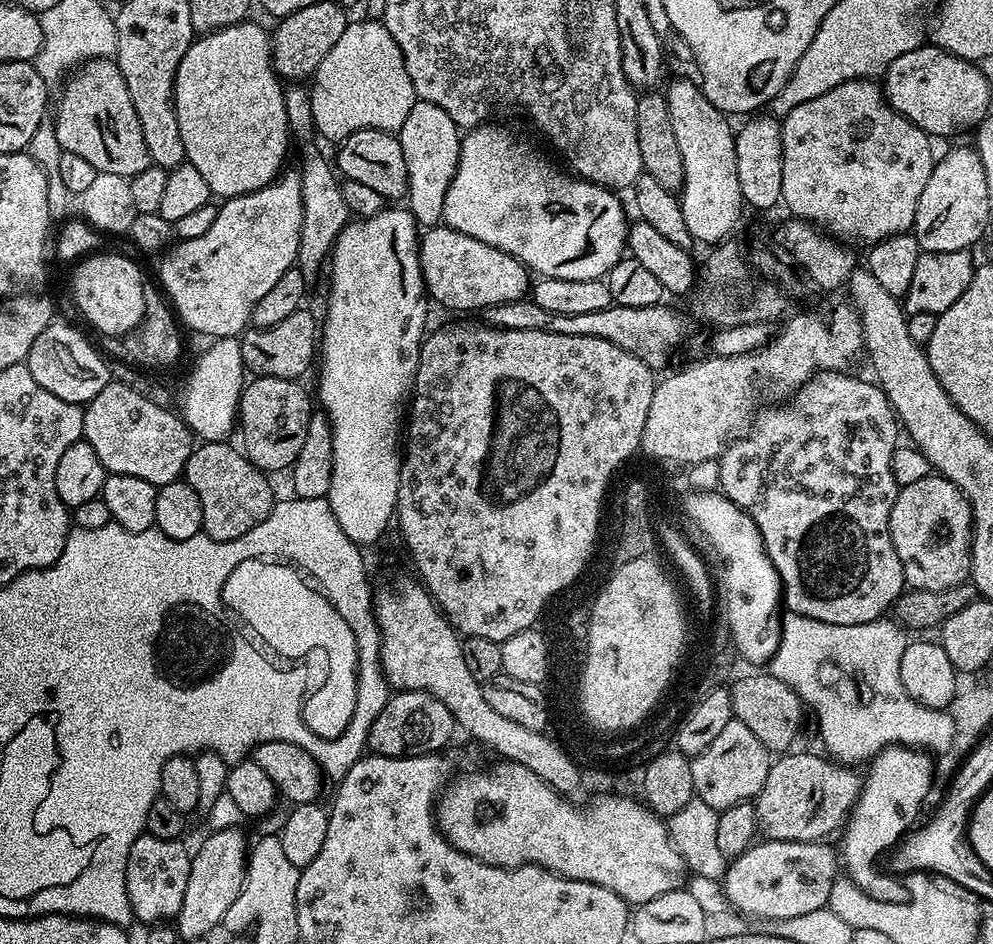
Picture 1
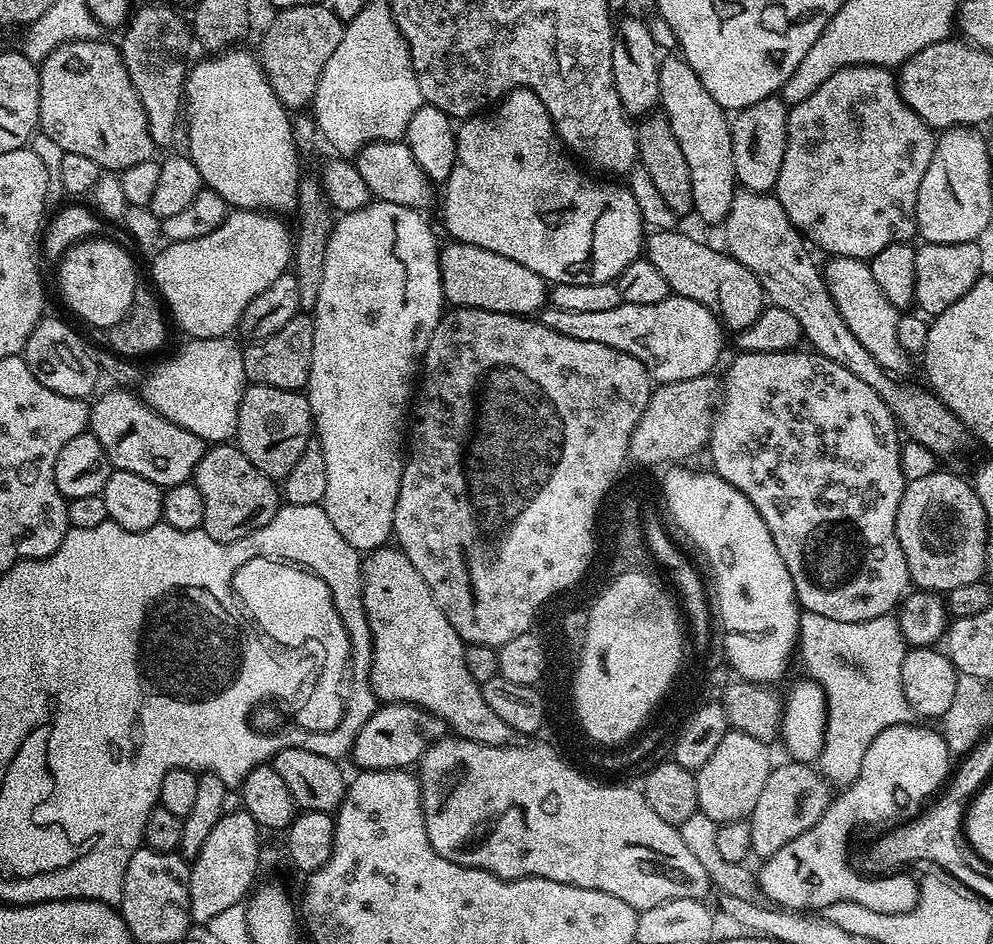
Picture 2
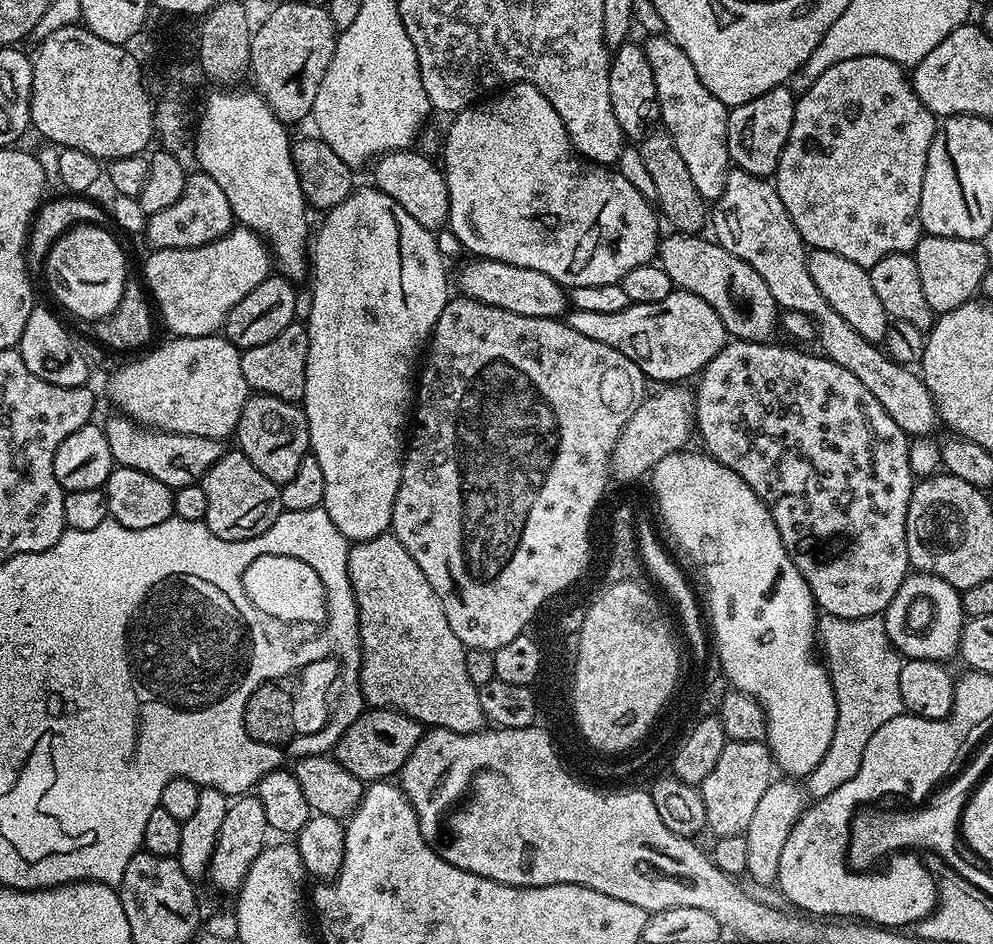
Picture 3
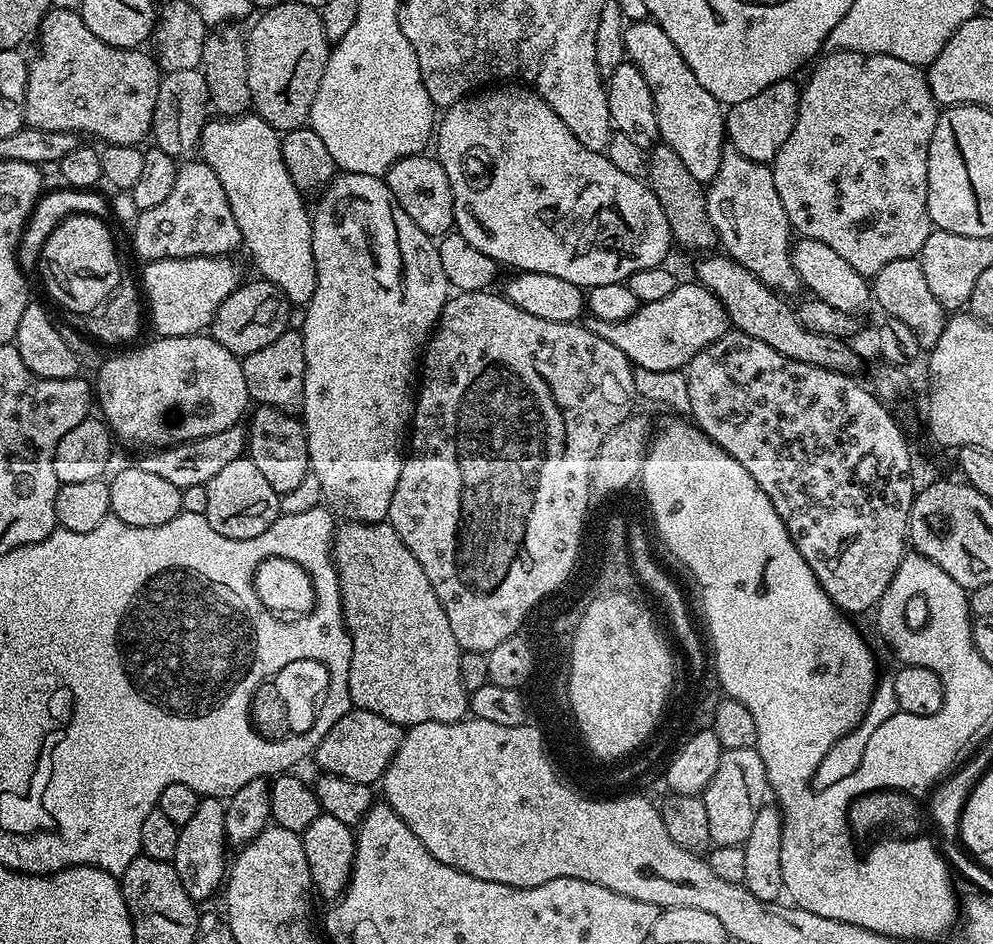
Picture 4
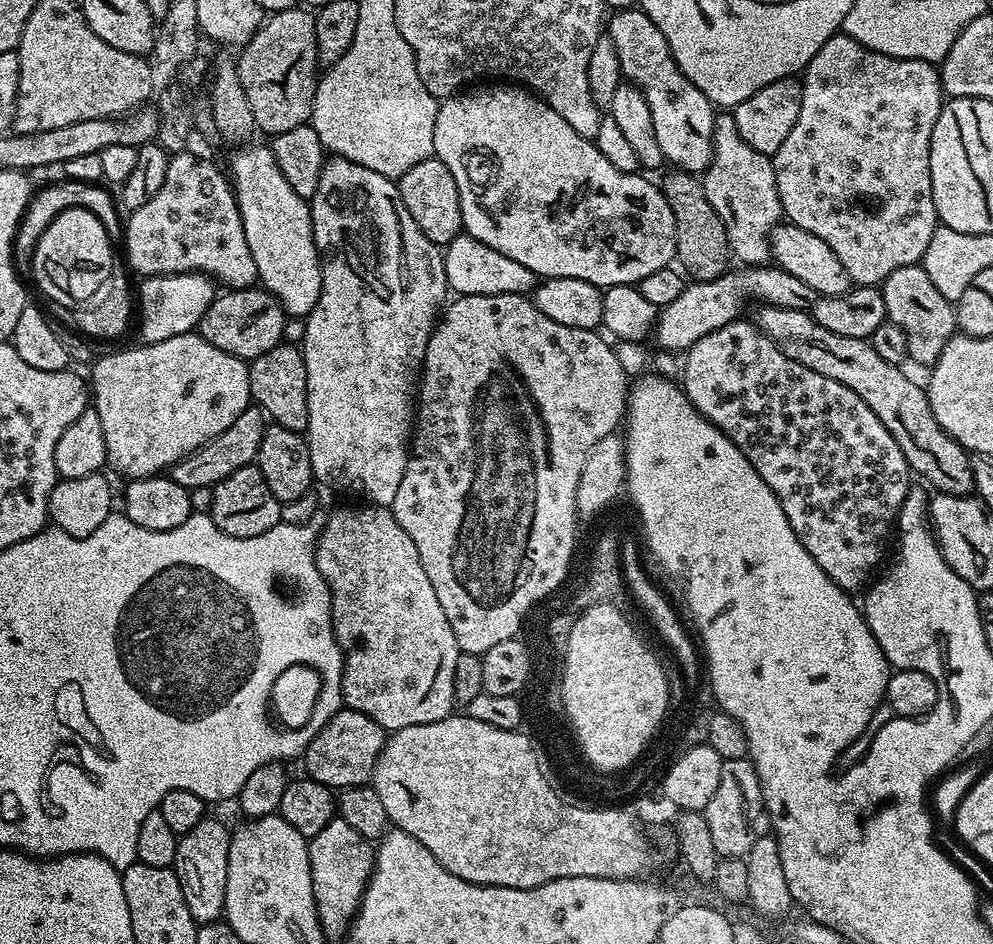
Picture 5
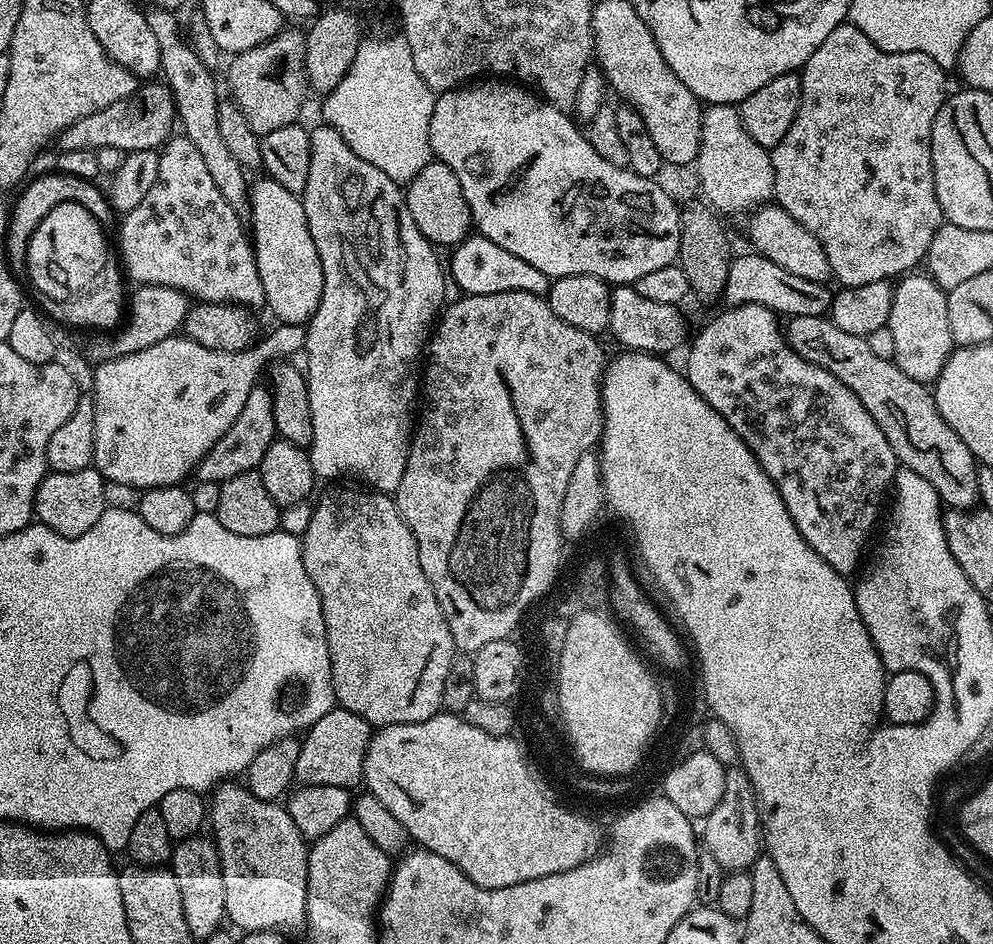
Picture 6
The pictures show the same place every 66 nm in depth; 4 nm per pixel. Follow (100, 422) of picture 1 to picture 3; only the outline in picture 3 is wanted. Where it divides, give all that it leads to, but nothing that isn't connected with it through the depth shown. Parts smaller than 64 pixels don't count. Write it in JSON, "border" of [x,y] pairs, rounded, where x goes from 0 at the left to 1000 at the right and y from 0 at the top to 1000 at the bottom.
{"border":[[[124,439],[116,440],[103,449],[114,488],[122,496],[143,498],[143,502],[151,502],[151,506],[167,511],[167,515],[174,519],[204,510],[207,498],[211,498],[211,494],[216,494],[216,489],[220,489],[220,485],[228,478],[227,471],[216,464],[159,458],[138,449]]]}

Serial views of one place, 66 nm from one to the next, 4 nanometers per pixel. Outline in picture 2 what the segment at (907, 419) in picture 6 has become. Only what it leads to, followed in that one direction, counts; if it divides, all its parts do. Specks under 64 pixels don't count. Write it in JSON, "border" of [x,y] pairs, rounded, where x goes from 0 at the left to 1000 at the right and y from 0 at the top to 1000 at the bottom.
{"border":[[[661,244],[651,254],[651,274],[662,284],[667,294],[671,294],[674,310],[699,316],[699,320],[707,320],[718,333],[725,336],[726,344],[738,353],[746,352],[748,347],[755,345],[768,333],[771,325],[769,305],[761,291],[751,286],[751,282],[747,282],[747,278],[743,278],[736,269],[730,269],[728,266],[725,268],[723,264],[716,263],[705,254],[696,254],[691,247],[685,245]]]}

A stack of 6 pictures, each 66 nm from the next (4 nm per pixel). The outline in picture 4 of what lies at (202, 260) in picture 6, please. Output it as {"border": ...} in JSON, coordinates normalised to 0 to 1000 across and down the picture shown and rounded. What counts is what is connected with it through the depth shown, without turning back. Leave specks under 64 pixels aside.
{"border":[[[201,167],[185,173],[178,177],[175,198],[166,213],[159,218],[151,218],[151,222],[136,230],[133,263],[142,271],[142,276],[230,271],[238,262],[243,262],[240,235],[236,235],[236,222],[232,222],[232,214],[228,214],[228,201],[224,201],[220,184],[216,184],[216,180],[211,180],[211,176]]]}

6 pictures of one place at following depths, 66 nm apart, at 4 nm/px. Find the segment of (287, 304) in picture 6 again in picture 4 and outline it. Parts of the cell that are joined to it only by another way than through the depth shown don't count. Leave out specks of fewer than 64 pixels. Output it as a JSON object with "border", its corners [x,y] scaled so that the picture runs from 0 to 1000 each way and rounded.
{"border":[[[257,121],[217,126],[210,126],[202,138],[199,161],[228,201],[245,262],[250,262],[265,296],[276,299],[294,323],[308,324],[318,302],[314,231],[306,217],[308,209],[296,197],[286,175],[283,141]]]}

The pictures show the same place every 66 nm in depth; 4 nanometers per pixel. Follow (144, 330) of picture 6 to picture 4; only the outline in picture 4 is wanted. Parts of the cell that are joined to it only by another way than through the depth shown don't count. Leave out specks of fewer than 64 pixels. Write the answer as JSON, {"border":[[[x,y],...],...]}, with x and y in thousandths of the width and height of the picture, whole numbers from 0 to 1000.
{"border":[[[196,271],[195,273],[163,273],[162,275],[150,275],[144,281],[145,283],[145,301],[143,297],[143,314],[147,319],[147,335],[157,346],[156,355],[162,356],[195,356],[204,353],[206,349],[210,346],[216,337],[216,333],[220,328],[220,324],[224,324],[224,320],[228,320],[228,316],[232,316],[232,311],[236,311],[236,307],[242,304],[244,300],[244,293],[242,288],[238,285],[238,280],[234,276],[234,273],[230,271]]]}

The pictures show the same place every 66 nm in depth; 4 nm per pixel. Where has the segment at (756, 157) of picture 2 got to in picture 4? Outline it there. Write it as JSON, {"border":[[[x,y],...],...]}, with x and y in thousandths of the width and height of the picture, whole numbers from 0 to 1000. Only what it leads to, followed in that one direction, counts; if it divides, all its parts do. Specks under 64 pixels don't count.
{"border":[[[798,83],[784,85],[779,87],[779,91],[771,91],[771,95],[759,100],[759,104],[751,104],[751,108],[736,111],[731,119],[732,151],[759,172],[776,175],[788,150],[796,146],[796,138],[800,138],[800,129],[804,125],[808,93],[802,87]]]}

